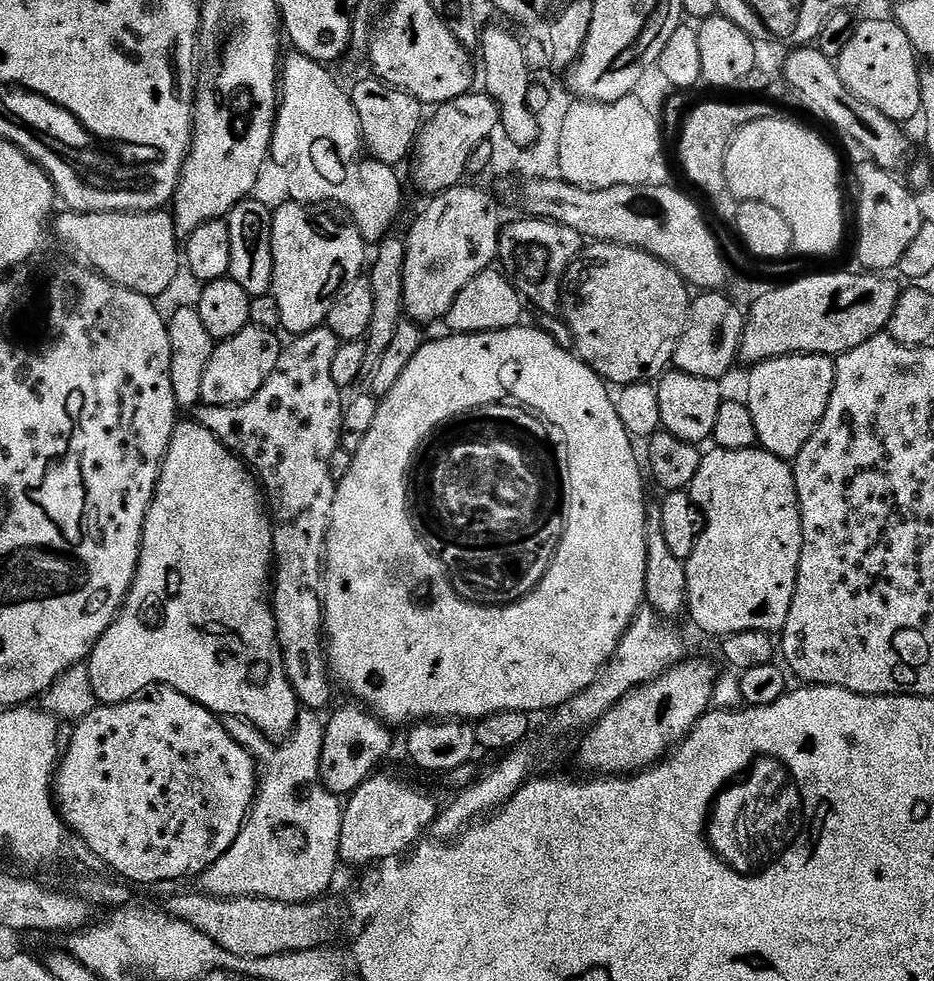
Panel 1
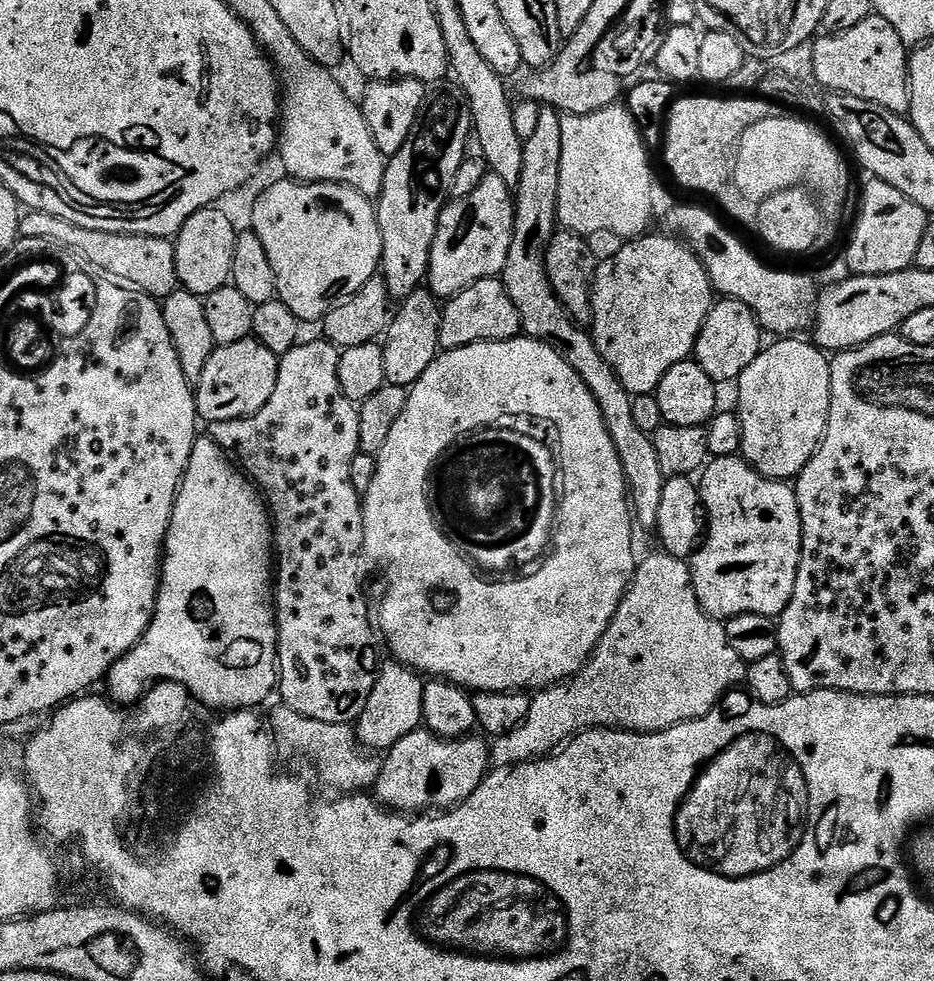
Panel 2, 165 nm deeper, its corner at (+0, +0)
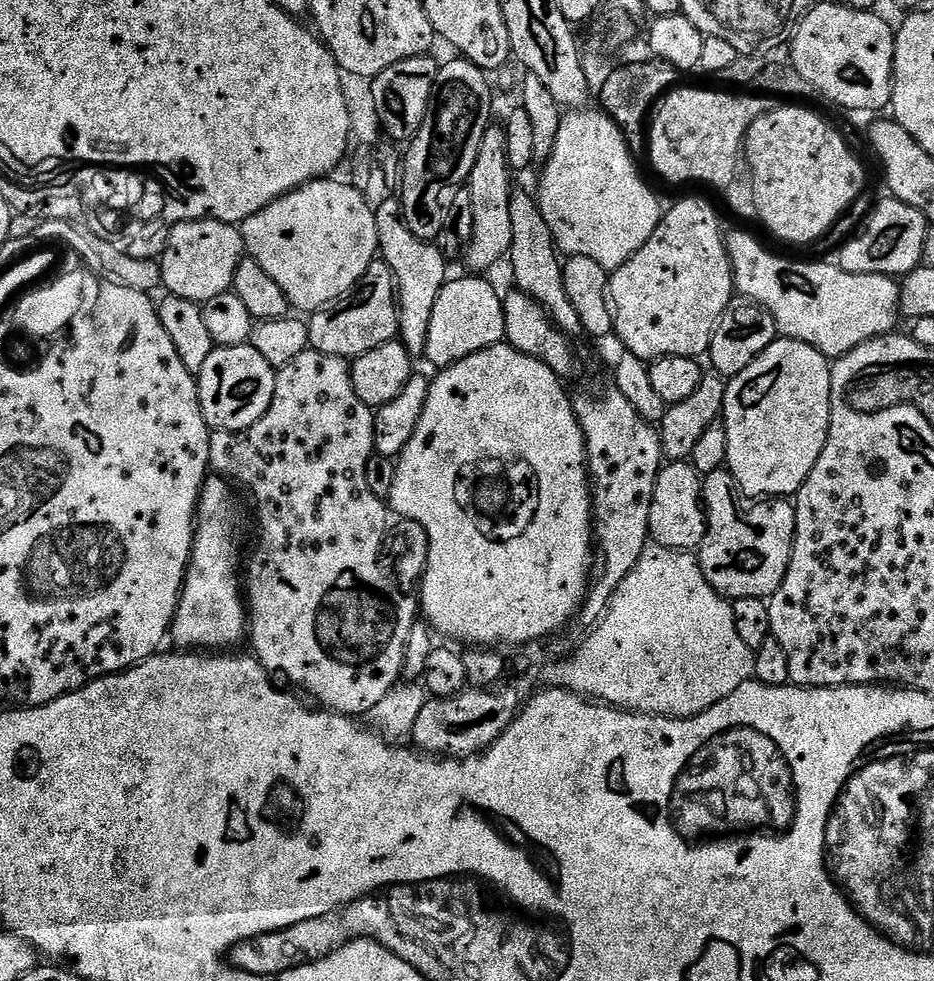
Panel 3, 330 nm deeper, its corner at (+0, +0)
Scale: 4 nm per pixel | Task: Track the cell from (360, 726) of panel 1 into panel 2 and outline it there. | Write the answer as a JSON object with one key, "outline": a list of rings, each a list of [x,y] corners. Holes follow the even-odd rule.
{"outline":[[[394,658],[389,661],[386,663],[383,661],[379,665],[374,688],[354,728],[361,745],[367,749],[374,748],[378,752],[392,748],[394,742],[416,731],[423,723],[421,714],[425,685],[423,679],[400,661]]]}

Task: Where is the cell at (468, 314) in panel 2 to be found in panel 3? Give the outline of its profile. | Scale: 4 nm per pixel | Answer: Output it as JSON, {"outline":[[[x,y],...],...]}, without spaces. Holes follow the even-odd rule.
{"outline":[[[467,274],[461,280],[455,280],[455,278],[449,279],[442,291],[438,294],[438,302],[434,302],[434,314],[430,318],[430,334],[426,334],[426,350],[424,356],[426,360],[429,360],[433,364],[433,369],[439,370],[442,368],[448,368],[451,364],[456,364],[462,358],[466,358],[470,354],[475,352],[481,352],[487,348],[492,348],[494,345],[501,343],[504,340],[504,302],[501,293],[496,293],[496,288],[490,281],[484,280],[488,278],[481,278],[476,274]]]}

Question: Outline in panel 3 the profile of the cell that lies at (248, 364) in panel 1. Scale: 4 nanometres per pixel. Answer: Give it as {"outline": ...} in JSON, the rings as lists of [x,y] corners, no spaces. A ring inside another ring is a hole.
{"outline":[[[249,343],[229,348],[213,347],[210,358],[206,358],[206,366],[202,366],[198,374],[200,405],[209,429],[217,432],[241,432],[254,426],[254,422],[258,422],[258,418],[262,418],[262,414],[270,410],[270,402],[274,398],[276,374],[277,369],[272,368],[270,362],[266,362],[266,358],[262,358],[262,354],[258,354],[258,350],[254,350]]]}

